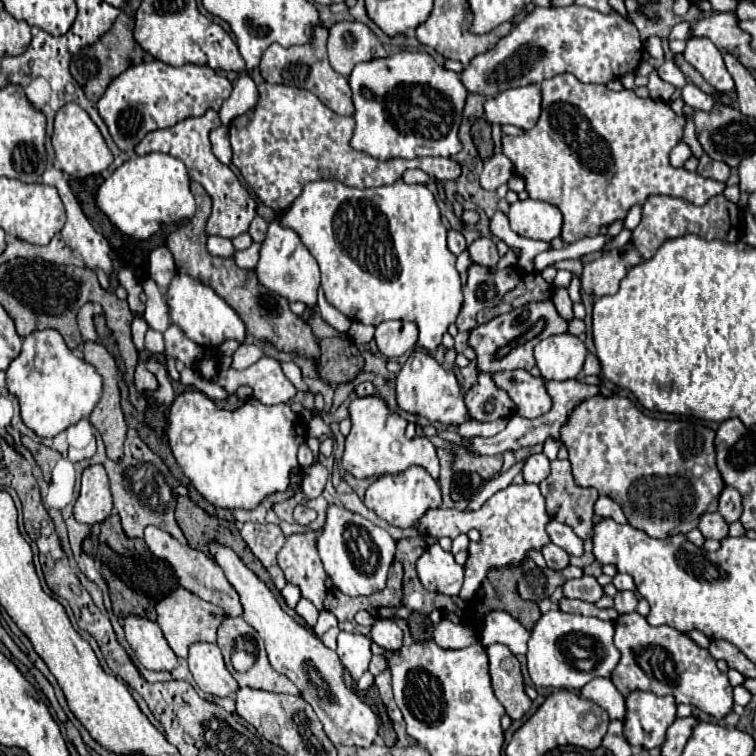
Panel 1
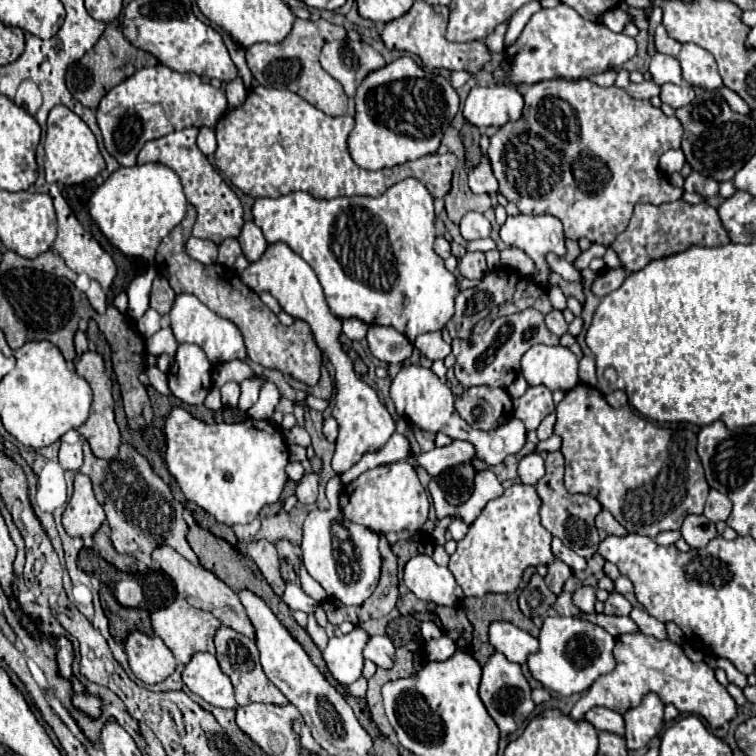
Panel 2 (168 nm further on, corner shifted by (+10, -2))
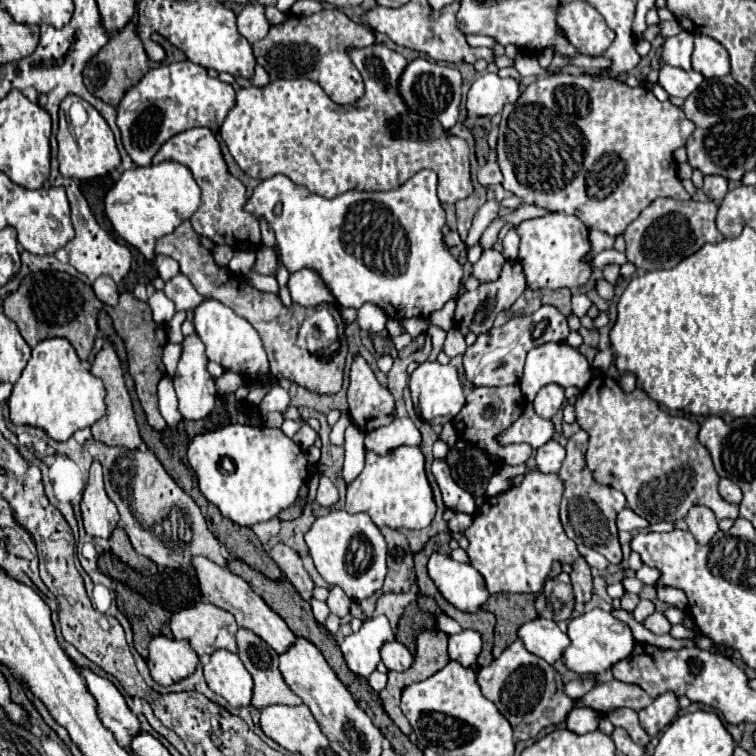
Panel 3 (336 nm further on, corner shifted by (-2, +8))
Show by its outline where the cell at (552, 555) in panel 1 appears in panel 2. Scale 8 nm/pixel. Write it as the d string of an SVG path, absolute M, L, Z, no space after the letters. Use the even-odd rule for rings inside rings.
M556 559L556 561L548 567L546 583L548 583L548 587L550 587L550 591L552 591L552 593L560 595L560 593L562 593L564 583L566 583L570 577L572 577L572 569L570 569L566 563L562 563L560 559Z

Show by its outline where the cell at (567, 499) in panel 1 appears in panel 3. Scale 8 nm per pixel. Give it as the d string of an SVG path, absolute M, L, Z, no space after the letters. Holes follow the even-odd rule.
M584 431L574 433L566 443L566 459L558 471L560 481L564 483L564 495L560 505L560 521L564 525L566 535L582 545L588 545L602 553L610 563L622 561L622 551L618 543L618 531L616 531L616 515L620 509L626 507L626 497L620 491L614 491L612 487L602 487L594 481L592 473L588 473L584 453L586 453L588 435Z

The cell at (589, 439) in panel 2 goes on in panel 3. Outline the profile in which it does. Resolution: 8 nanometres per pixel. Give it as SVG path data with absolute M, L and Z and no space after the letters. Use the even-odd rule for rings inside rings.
M594 375L586 389L574 403L576 421L588 433L588 451L586 465L592 471L594 479L600 485L610 485L626 495L628 507L650 523L658 521L678 521L684 519L688 509L694 505L710 507L718 519L738 517L738 507L728 505L718 495L718 473L714 471L708 449L698 441L700 425L696 421L674 417L660 409L656 401L652 401L642 389L634 389L632 393L624 393L616 379L610 375Z

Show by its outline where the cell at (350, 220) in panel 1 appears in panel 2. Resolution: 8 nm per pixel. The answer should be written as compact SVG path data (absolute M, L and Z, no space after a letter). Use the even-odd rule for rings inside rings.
M404 179L380 197L336 197L326 201L304 191L278 199L258 197L252 205L252 217L268 243L286 243L314 269L324 287L330 311L340 319L356 317L368 325L388 325L414 341L420 333L442 331L454 315L456 277L446 271L444 259L432 249L436 239L434 201L418 179Z

